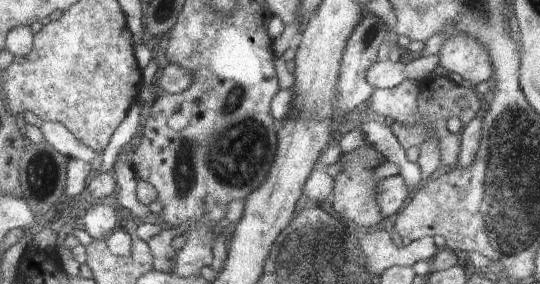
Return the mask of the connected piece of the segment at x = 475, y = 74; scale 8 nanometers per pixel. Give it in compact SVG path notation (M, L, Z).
M460 33L445 40L439 50L439 67L447 74L460 74L473 85L487 82L492 76L490 54L475 39Z

